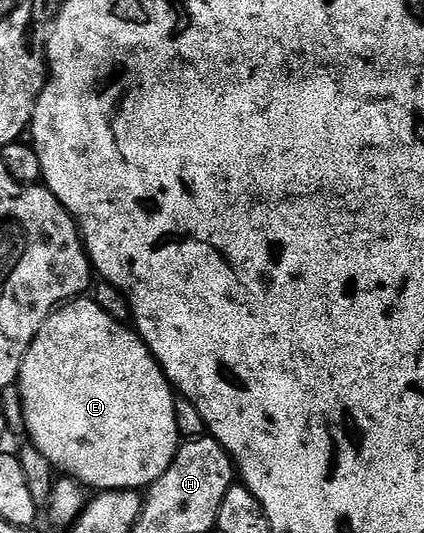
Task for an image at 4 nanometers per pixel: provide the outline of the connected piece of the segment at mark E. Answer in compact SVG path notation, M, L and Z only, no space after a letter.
M81 296L74 298L70 302L57 306L52 311L52 315L45 320L38 336L30 344L30 348L24 357L24 363L20 365L18 389L20 400L24 403L24 429L27 437L32 437L29 438L31 445L36 446L38 452L42 452L42 456L46 456L46 460L50 460L52 467L59 471L61 475L76 479L85 488L93 486L93 491L143 491L153 482L159 480L166 472L166 468L170 468L177 450L182 445L178 424L174 416L174 404L177 395L174 393L172 383L164 375L164 369L160 367L155 356L148 351L148 345L142 341L135 329L131 325L114 320L114 316L106 316L106 312L102 312L102 308L98 308L95 297Z

